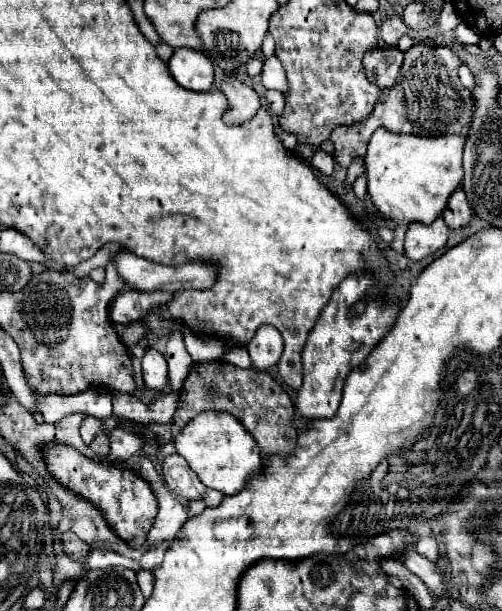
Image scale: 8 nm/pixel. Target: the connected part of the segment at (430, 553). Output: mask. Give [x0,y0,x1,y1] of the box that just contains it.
[415,538,439,560]

